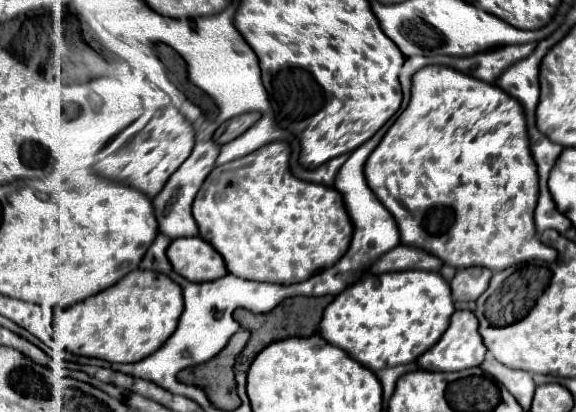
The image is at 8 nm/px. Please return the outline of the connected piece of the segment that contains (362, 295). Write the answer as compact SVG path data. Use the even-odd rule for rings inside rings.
M396 271L366 275L346 287L324 311L320 335L328 343L348 351L352 359L378 371L384 367L406 365L426 353L448 329L454 313L450 285L440 273Z

